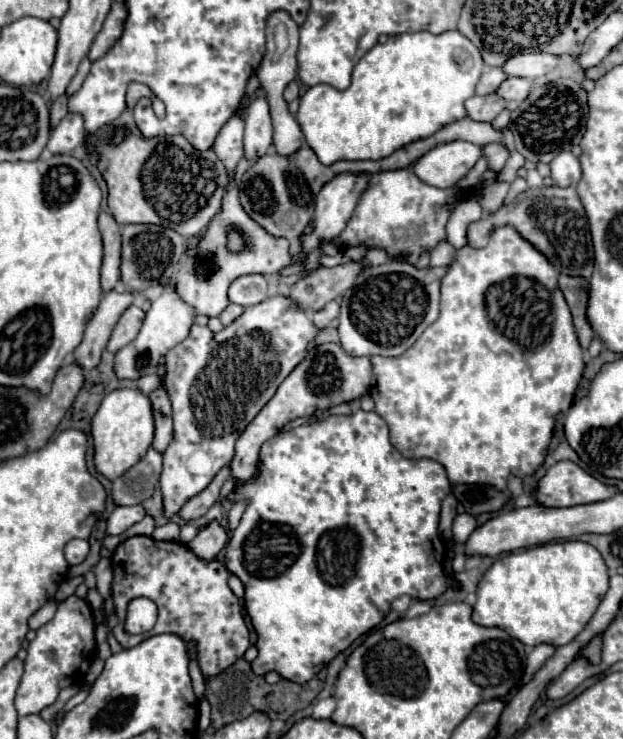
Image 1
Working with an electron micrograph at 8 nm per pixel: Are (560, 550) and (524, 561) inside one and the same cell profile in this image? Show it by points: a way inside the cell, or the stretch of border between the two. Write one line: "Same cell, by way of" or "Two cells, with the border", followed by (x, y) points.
Same cell, by way of (549, 550)

